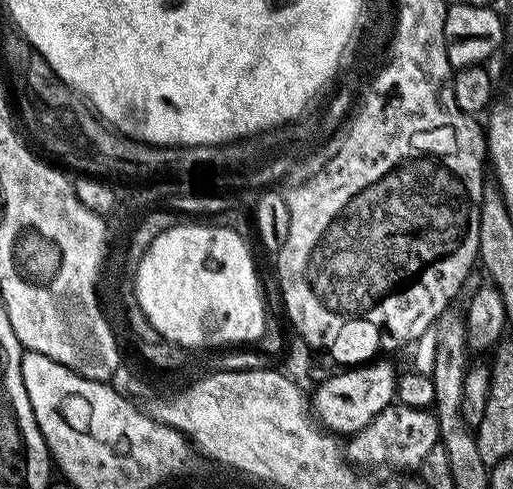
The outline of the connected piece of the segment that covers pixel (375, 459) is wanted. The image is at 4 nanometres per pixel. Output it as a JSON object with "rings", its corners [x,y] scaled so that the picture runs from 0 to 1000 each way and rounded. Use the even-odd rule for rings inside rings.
{"rings":[[[752,830],[673,912],[673,928],[686,947],[708,953],[756,953],[762,965],[801,965],[832,937],[832,926],[858,902],[850,849],[838,836],[815,830]]]}

